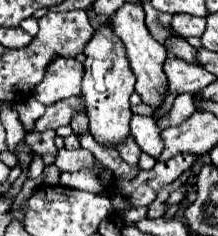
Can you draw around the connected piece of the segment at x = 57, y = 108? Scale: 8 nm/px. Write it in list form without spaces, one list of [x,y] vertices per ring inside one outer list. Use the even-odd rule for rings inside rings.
[[[82,96],[70,98],[70,100],[60,100],[56,104],[50,104],[44,112],[44,116],[36,122],[36,130],[56,130],[60,126],[68,126],[74,118],[74,114],[86,114],[86,106],[82,104]]]

